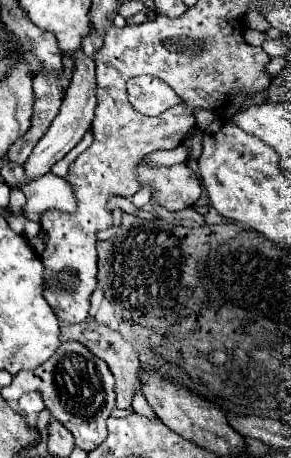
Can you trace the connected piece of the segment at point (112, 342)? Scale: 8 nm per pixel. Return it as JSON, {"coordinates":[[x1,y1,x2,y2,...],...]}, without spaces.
{"coordinates":[[87,318,87,320,79,322,77,326,71,326,71,332,61,332,61,342,67,342,67,340,81,342,81,344,87,346,97,358,101,358,101,360,107,362,109,370,111,370,113,376,115,376,117,408,123,408,123,410,125,410,125,408,131,408,131,400,133,400,133,396,135,396,135,392,137,392,137,386,143,382,141,376,139,376,139,372,141,372,139,360,137,360,135,352,131,350,131,346,129,346,119,334,115,334,113,330,109,330,107,326,99,324,99,322,93,320,93,318]]}

